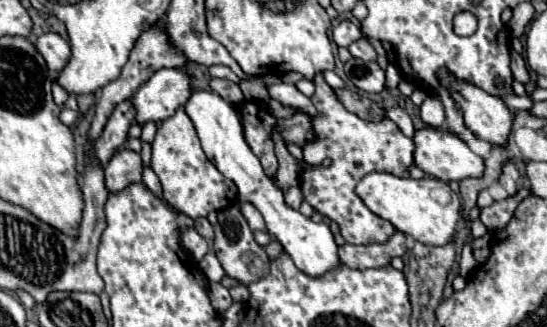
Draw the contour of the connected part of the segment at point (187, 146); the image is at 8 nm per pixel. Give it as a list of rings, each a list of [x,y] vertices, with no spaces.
[[[183,108],[175,112],[171,118],[163,120],[159,124],[157,136],[153,140],[153,156],[151,156],[151,168],[159,176],[163,198],[167,204],[177,208],[179,212],[187,214],[189,218],[207,216],[211,210],[227,208],[237,200],[235,184],[227,180],[205,156],[201,142],[197,138],[195,126],[191,118],[185,114]]]

